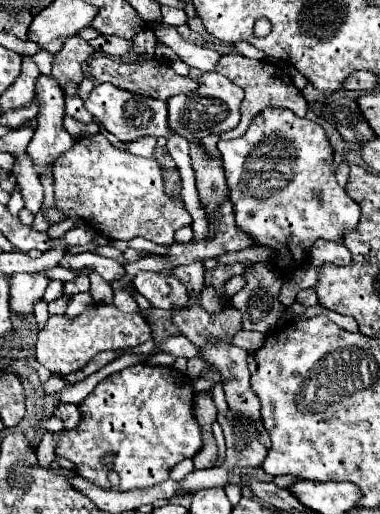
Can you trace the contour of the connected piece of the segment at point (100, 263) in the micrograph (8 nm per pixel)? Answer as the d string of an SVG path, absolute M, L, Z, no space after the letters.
M80 252L76 254L76 270L78 268L84 268L84 266L92 266L96 268L96 272L106 280L106 282L114 282L118 278L124 278L126 276L126 270L122 264L110 260L110 258L102 258L98 254L92 254L92 252Z

